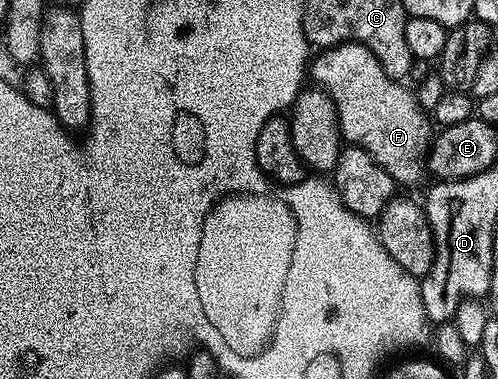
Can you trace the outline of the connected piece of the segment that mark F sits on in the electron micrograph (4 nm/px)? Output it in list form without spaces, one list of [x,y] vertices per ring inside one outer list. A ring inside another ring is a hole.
[[[341,42],[321,49],[317,54],[320,55],[311,59],[310,74],[320,81],[317,83],[334,100],[343,141],[362,147],[401,187],[418,185],[426,178],[426,163],[434,129],[428,123],[429,115],[420,107],[415,93],[411,89],[407,90],[403,81],[386,76],[382,72],[382,64],[378,64],[374,55],[359,42]]]

